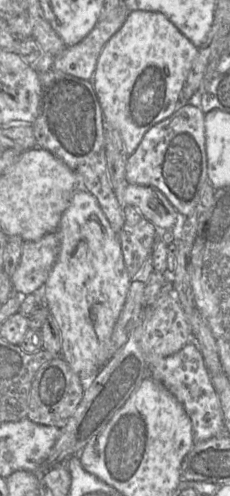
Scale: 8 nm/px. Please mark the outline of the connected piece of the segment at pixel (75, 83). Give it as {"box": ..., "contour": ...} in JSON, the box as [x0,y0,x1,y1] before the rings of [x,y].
{"box":[32,68,125,234],"contour":[[[53,68],[38,74],[41,87],[39,109],[32,123],[36,147],[51,152],[79,176],[84,189],[96,197],[111,228],[118,234],[125,225],[124,212],[108,177],[103,114],[92,82]]]}

